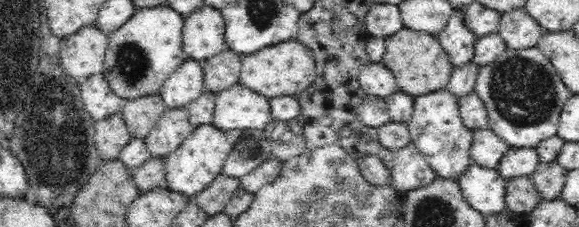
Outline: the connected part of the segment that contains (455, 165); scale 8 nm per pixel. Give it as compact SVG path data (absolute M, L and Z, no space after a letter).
M443 88L427 95L413 96L413 101L414 110L408 121L410 141L425 156L437 176L458 180L472 164L469 151L473 143L473 130L466 128L461 119L458 99Z

